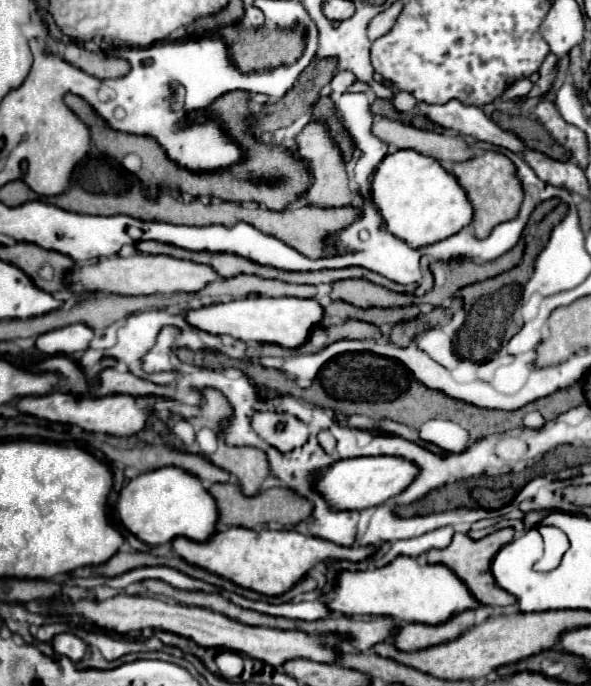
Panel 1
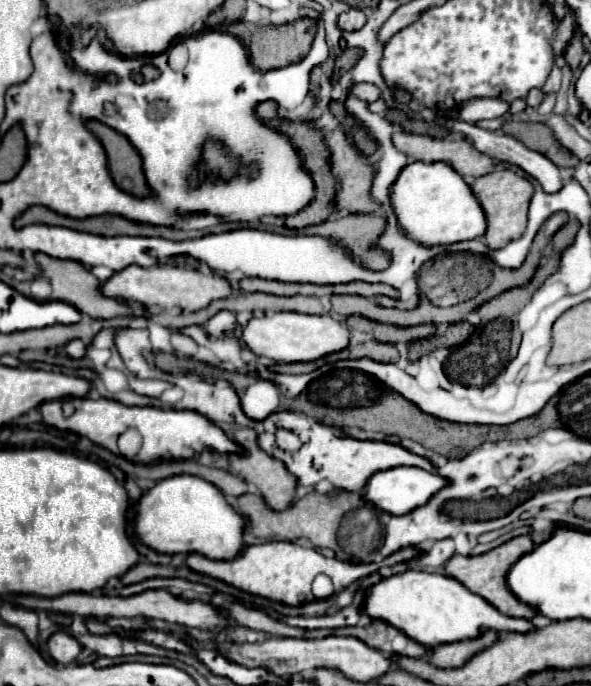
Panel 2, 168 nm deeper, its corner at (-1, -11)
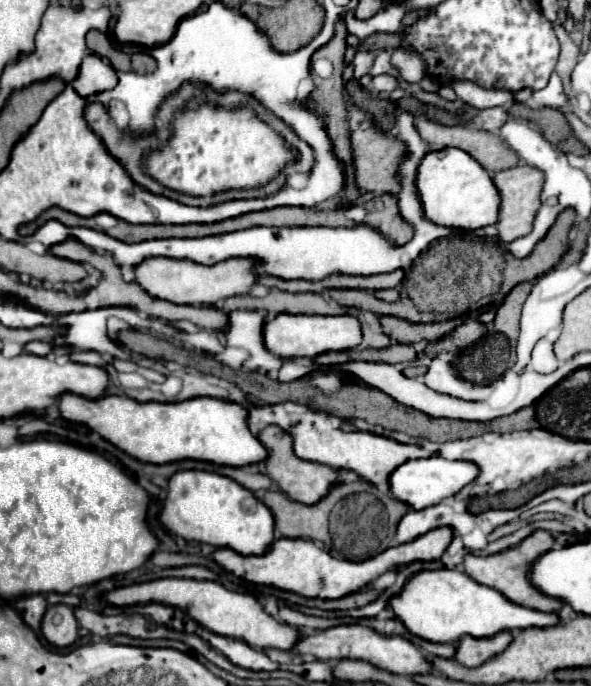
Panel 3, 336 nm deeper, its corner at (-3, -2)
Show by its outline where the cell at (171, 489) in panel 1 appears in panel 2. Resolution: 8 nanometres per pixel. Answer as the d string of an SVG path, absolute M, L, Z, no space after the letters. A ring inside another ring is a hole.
M170 476L162 482L158 482L154 488L150 488L138 502L138 516L136 516L136 534L142 538L146 546L150 546L156 552L162 554L204 554L214 560L232 560L240 548L244 548L244 528L246 520L240 516L238 510L234 510L224 494L210 482L198 478L198 476Z

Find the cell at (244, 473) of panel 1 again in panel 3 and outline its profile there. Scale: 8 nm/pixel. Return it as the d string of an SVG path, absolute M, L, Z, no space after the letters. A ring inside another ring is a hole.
M268 425L264 431L258 433L260 443L268 449L268 457L266 457L266 475L292 499L298 503L306 503L312 505L316 501L320 501L328 489L336 483L336 471L320 465L320 463L310 463L310 461L300 461L294 451L292 451L292 439L286 431L282 431L276 425Z

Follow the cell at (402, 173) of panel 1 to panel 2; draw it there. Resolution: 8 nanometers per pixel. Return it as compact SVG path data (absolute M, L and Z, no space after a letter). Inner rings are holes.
M444 162L408 164L392 186L392 204L402 232L424 246L474 240L486 232L486 216L476 196L472 196L472 188Z

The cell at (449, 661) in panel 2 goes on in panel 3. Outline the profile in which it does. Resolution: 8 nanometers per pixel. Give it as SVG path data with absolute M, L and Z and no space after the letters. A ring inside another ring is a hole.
M500 631L494 637L470 637L464 635L456 645L456 661L464 667L478 667L478 663L484 663L490 659L490 655L498 655L498 651L504 651L510 645L512 633Z

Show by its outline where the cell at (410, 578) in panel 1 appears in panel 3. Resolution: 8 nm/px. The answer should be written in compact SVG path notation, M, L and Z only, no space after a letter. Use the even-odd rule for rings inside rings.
M456 569L418 571L402 587L398 595L388 601L388 607L406 625L406 629L426 641L434 643L456 643L460 637L490 637L504 629L526 629L526 627L550 627L558 623L556 613L530 611L510 603L504 595L490 587L474 583L466 573Z

